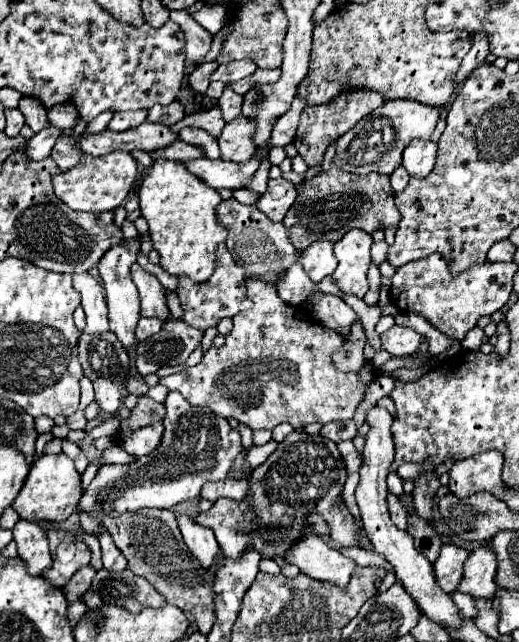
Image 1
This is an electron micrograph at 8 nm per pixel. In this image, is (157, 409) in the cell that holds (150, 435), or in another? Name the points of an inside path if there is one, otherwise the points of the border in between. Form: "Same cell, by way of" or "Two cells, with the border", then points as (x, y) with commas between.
Two cells, with the border (120, 431), (129, 432), (129, 430), (136, 430), (146, 425), (153, 425), (158, 424), (159, 422), (163, 422)

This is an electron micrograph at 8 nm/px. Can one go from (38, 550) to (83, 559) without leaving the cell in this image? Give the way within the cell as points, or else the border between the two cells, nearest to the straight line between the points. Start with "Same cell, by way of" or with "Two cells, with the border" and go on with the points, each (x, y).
Two cells, with the border (41, 576), (43, 570), (46, 570), (47, 568), (50, 568), (53, 565), (53, 559), (50, 553), (47, 532)

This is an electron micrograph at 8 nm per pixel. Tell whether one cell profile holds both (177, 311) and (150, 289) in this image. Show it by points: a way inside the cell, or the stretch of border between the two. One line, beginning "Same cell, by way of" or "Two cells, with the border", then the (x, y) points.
Two cells, with the border (165, 290), (167, 294), (167, 305), (171, 313), (171, 318)

